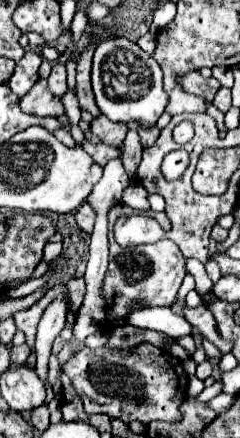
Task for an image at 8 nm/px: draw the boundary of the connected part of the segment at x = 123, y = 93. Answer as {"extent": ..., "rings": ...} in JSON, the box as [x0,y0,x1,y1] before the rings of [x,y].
{"extent":[93,38,165,126],"rings":[[[127,38],[101,40],[93,56],[93,92],[99,110],[113,122],[153,126],[165,110],[163,70],[155,58]]]}

